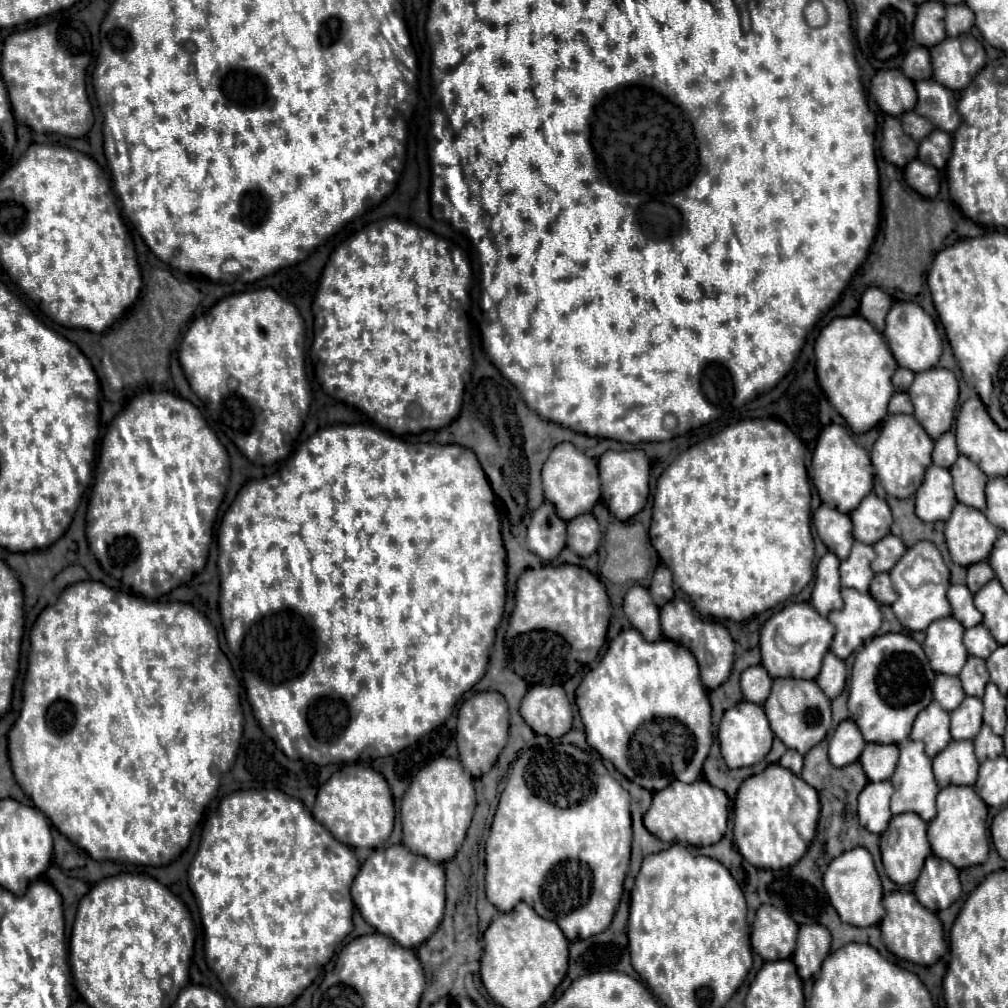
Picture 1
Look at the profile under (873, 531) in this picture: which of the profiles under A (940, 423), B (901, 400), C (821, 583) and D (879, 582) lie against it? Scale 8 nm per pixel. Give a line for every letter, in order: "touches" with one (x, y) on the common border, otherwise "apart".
A: apart
B: apart
C: apart
D: apart

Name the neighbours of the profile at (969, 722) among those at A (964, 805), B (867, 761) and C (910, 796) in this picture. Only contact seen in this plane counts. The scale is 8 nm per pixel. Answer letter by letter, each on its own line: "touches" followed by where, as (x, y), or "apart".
A: apart
B: apart
C: apart

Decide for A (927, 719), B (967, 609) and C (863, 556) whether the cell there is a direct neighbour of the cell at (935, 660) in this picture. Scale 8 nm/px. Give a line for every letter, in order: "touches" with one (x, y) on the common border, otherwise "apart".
A: apart
B: touches (958, 622)
C: apart

